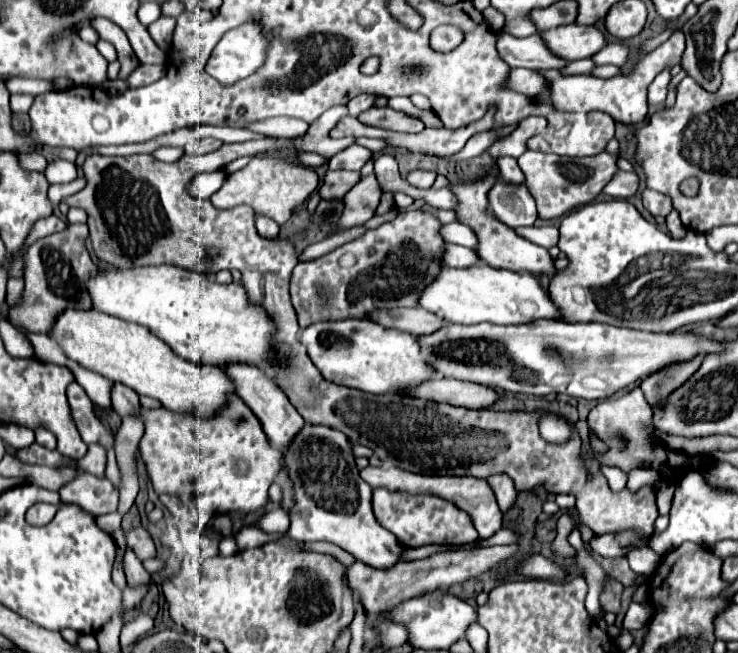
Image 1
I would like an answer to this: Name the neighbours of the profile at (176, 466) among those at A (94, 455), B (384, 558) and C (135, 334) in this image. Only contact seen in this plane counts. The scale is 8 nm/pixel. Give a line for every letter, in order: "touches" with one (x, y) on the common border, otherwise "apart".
A: apart
B: touches (281, 460)
C: touches (195, 414)

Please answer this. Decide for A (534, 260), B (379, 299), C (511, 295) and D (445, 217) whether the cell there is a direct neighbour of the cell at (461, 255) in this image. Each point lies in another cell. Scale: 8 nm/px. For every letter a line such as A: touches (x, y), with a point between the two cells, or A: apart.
A: touches (476, 254)
B: touches (441, 254)
C: touches (461, 267)
D: apart

